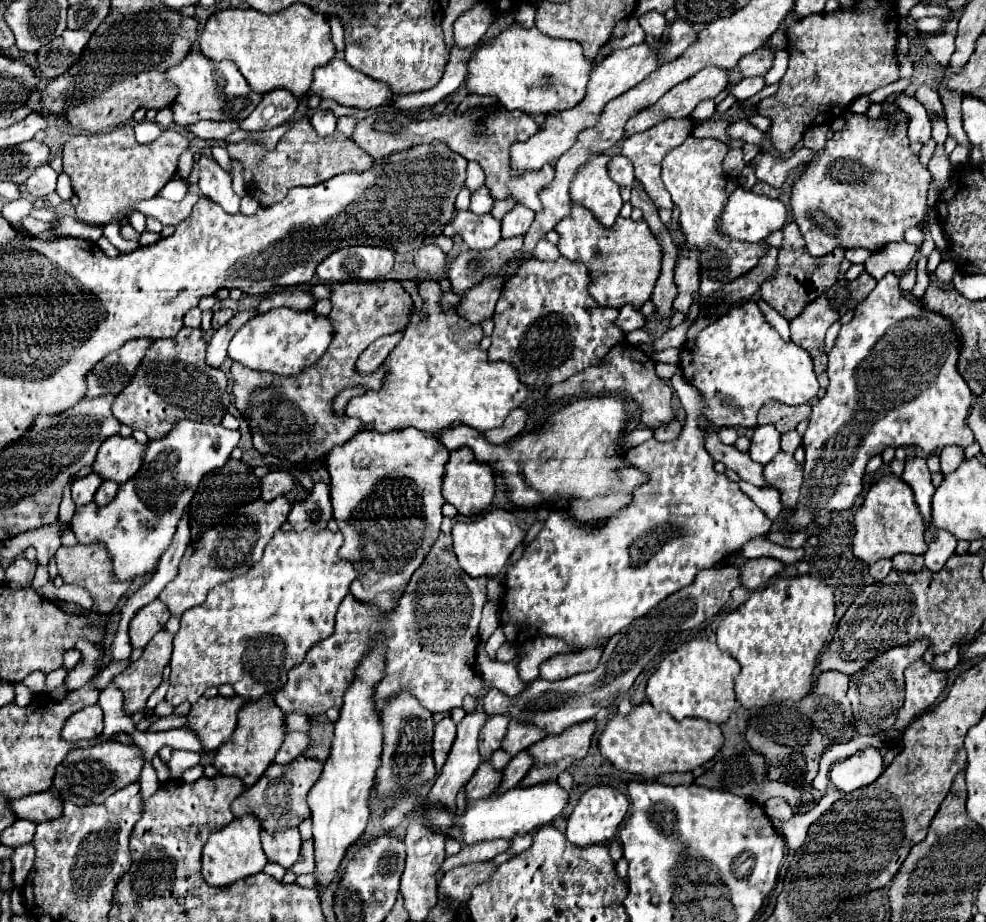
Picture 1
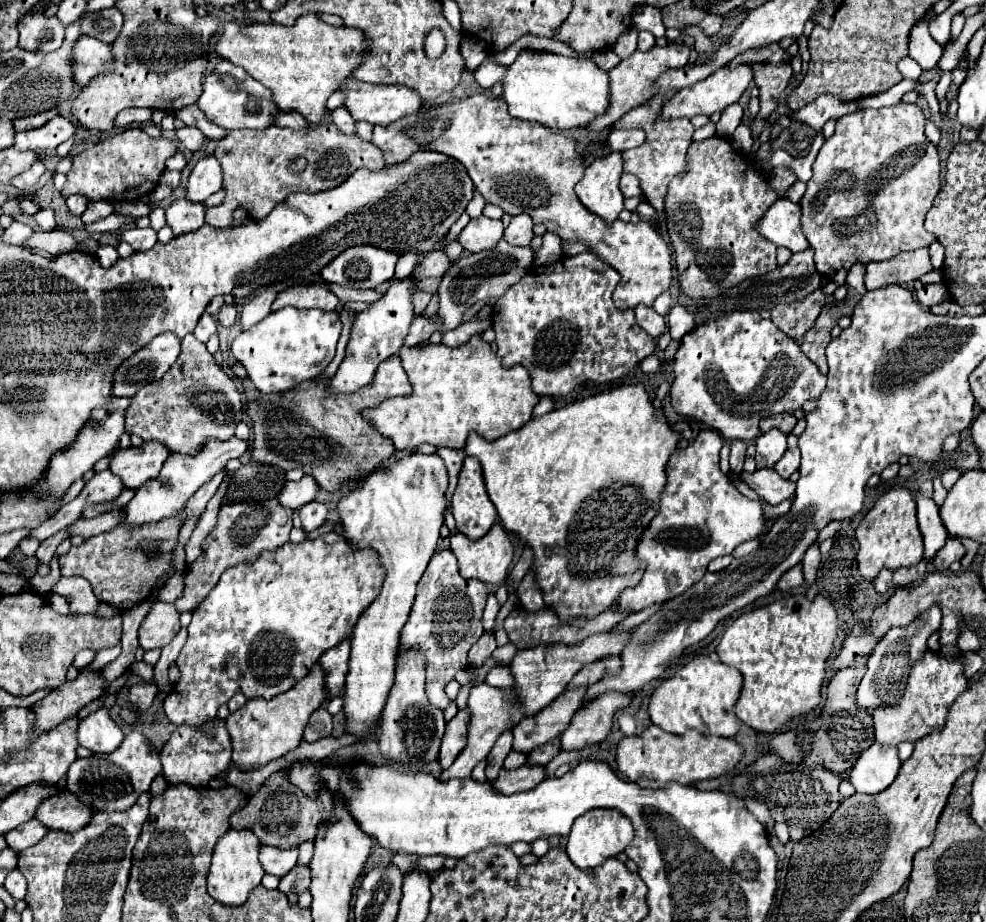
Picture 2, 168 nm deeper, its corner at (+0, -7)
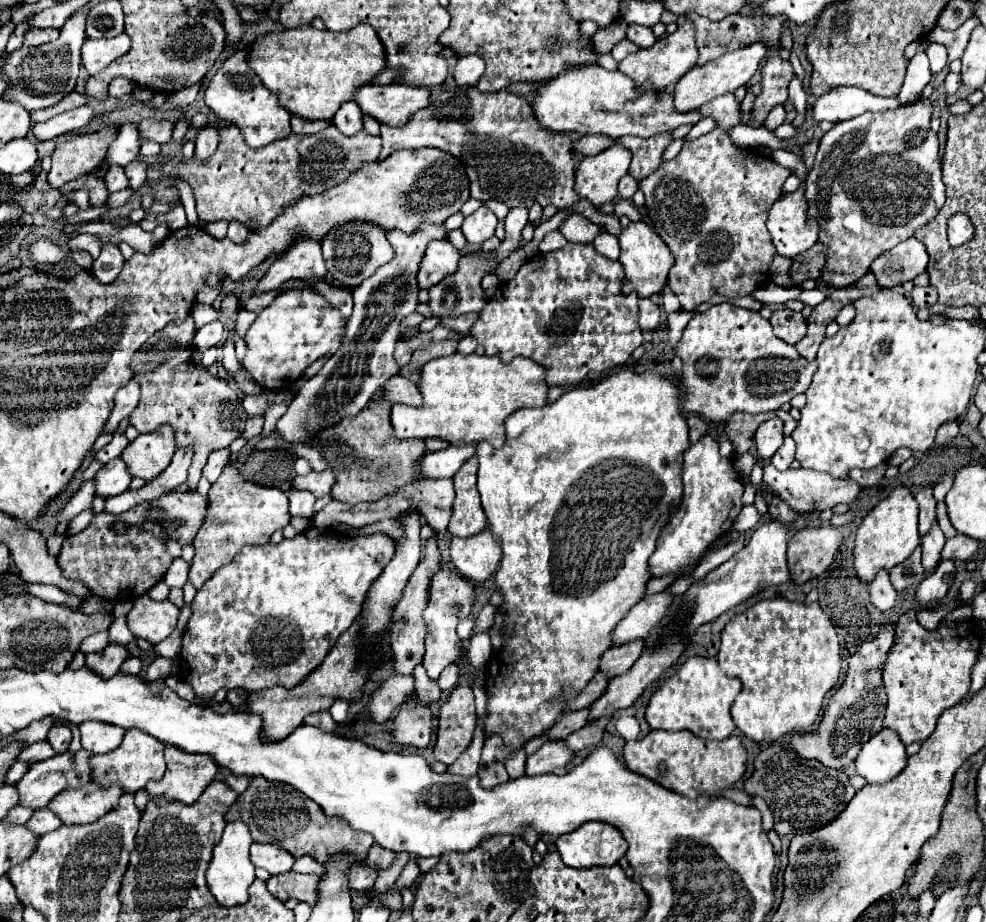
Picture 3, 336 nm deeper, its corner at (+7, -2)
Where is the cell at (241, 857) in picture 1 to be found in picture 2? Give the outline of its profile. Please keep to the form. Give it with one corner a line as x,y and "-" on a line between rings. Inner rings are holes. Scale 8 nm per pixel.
246,829
226,831
226,835
222,835
214,847
210,875
208,875
208,893
224,905
244,905
250,891
258,887
264,877
264,869
258,863
258,851
260,851
260,841
252,831

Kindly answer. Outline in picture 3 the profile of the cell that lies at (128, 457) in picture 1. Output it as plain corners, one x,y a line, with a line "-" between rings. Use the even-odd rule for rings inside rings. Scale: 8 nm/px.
161,426
155,432
139,434
133,442
129,442
121,458
125,460
131,476
149,482
171,464
173,452
173,430
171,426

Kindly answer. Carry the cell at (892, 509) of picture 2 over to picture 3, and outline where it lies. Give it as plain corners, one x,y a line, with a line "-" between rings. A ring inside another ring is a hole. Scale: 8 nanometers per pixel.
897,486
887,498
883,498
861,522
857,528
855,548
853,548
853,568
855,576
863,582
871,582
875,574
885,568
905,562
911,552
919,546
919,530
917,530
917,502
907,486

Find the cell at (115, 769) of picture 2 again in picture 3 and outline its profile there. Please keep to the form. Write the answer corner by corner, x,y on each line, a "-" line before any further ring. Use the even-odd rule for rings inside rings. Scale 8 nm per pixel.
127,730
117,750
95,754
93,758
89,758
89,764
93,764
93,784
105,788
117,784
123,788
123,792
137,792
139,788
145,788
149,780
159,780
165,772
161,742
157,742
157,738
149,738
149,734
145,734
143,730

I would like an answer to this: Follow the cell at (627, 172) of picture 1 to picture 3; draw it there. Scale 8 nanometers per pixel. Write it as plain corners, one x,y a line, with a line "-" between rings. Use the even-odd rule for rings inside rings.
625,174
625,176
619,180
619,188
617,188
619,198
623,198
623,200
631,200
633,194
635,194
637,190
639,190
639,182
637,182
631,174

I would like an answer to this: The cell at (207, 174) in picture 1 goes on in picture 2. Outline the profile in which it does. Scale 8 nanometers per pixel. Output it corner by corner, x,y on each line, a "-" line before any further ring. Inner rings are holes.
208,155
196,163
186,187
186,199
192,203
206,201
222,187
222,167
214,155

